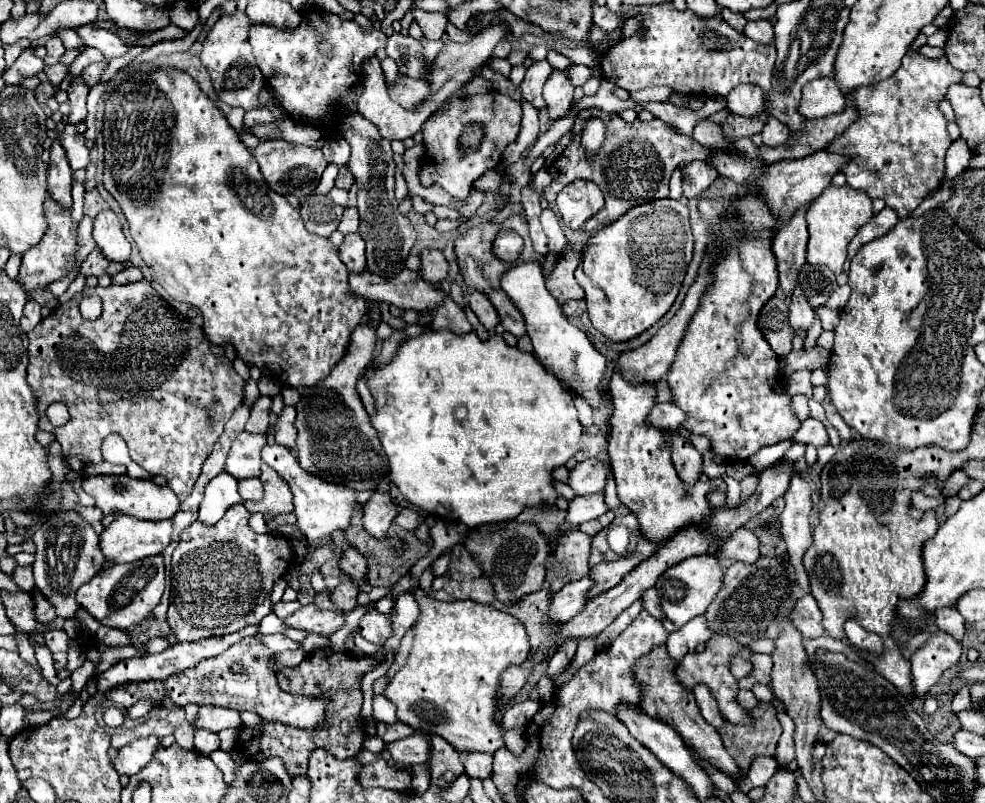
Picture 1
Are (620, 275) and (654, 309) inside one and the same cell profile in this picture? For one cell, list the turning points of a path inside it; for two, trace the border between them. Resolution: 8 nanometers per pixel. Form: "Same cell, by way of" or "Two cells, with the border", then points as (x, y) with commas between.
Same cell, by way of (635, 298)

